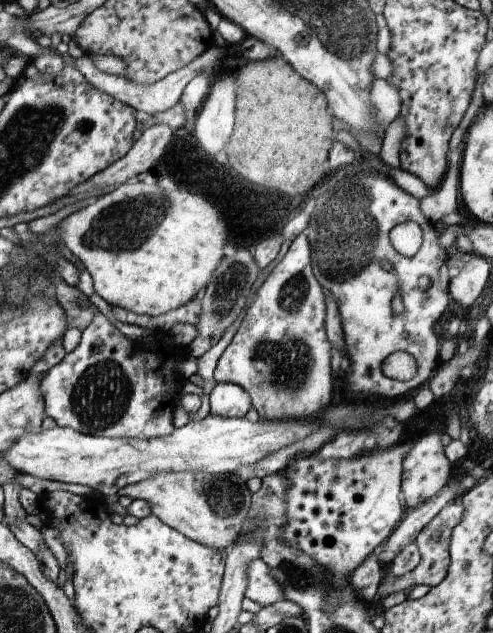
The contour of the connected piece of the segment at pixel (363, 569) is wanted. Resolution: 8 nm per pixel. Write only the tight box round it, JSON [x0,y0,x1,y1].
[350,553,383,605]

